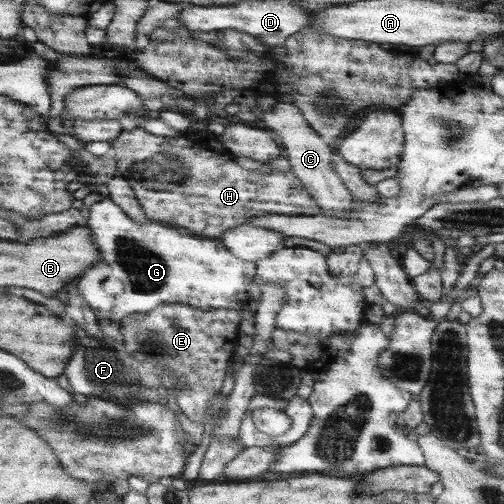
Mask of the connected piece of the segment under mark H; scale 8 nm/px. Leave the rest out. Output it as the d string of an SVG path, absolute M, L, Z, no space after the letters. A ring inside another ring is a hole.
M136 126L130 130L121 129L109 143L117 174L132 188L148 220L171 224L187 234L217 239L225 230L262 214L319 214L319 208L290 170L258 173L243 169L208 130L185 130L178 137L169 138L150 134L142 126Z

